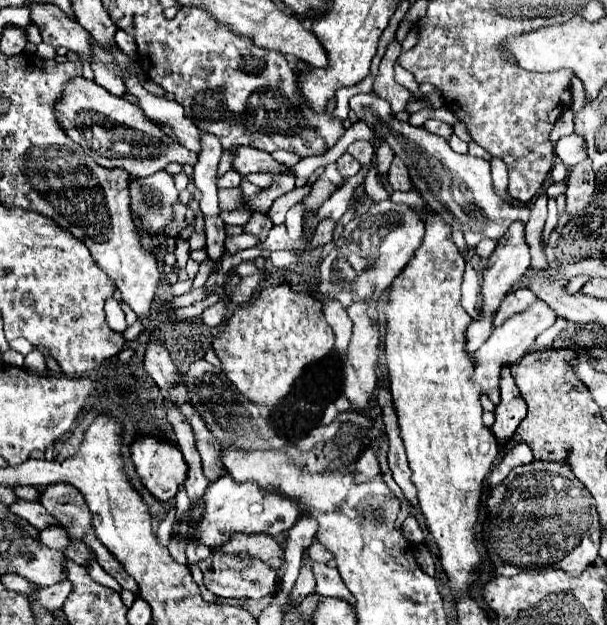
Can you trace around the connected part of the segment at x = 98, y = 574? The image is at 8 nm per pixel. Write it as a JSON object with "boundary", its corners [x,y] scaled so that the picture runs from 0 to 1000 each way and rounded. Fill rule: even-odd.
{"boundary":[[[153,896],[150,902],[140,902],[140,909],[143,909],[147,922],[150,922],[157,931],[163,931],[163,934],[170,934],[170,938],[180,938],[180,941],[186,941],[186,944],[193,944],[193,947],[199,947],[199,938],[189,931],[189,925],[183,925],[157,896]]]}

